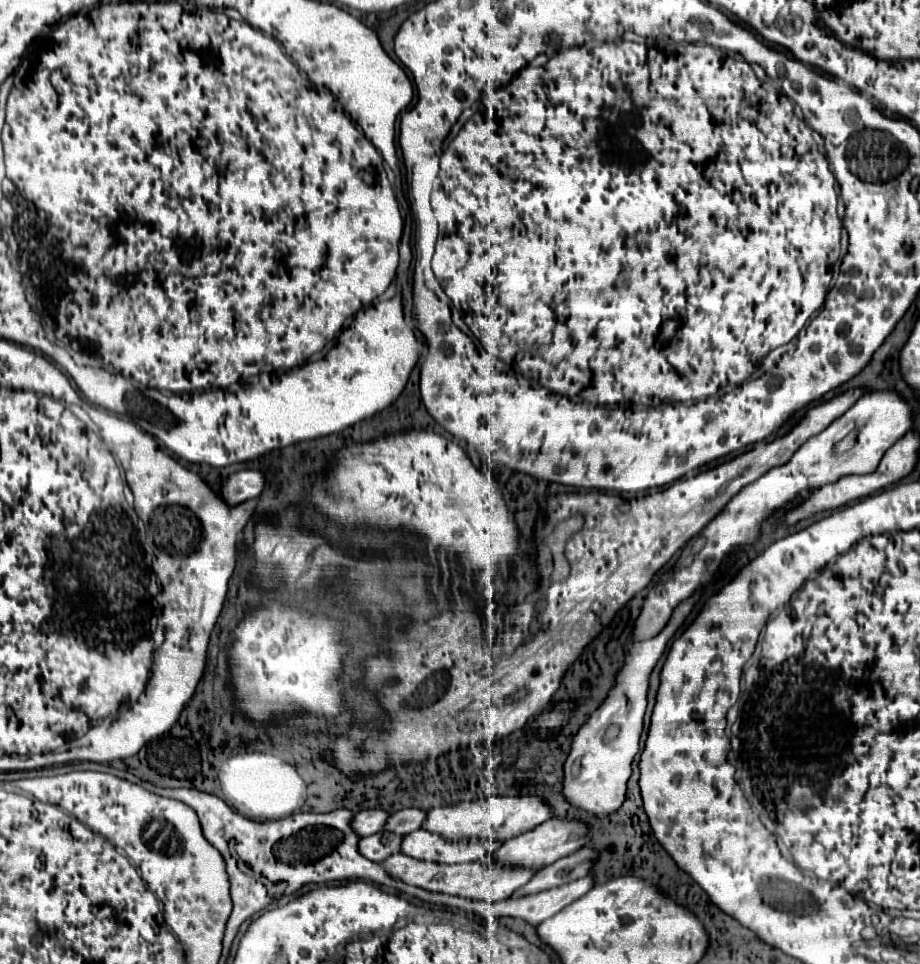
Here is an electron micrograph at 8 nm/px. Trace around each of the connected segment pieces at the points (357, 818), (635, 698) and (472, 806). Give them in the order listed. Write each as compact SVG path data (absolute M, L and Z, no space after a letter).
M366 809L366 811L358 811L354 813L350 827L358 837L366 837L366 835L374 835L378 831L382 831L382 823L386 823L386 817L390 813L382 811L382 809Z
M694 595L694 599L688 599L678 611L674 611L674 619L662 629L660 635L642 643L628 643L626 663L622 671L618 673L614 689L610 691L602 707L598 707L596 713L592 713L592 717L574 735L572 751L564 763L562 795L572 807L582 809L590 813L592 817L604 819L616 813L626 801L626 783L632 775L632 763L640 753L640 735L644 729L648 677L656 661L664 653L666 643L670 641L674 631L680 627L684 617L690 613L696 597L698 595Z
M488 797L484 801L458 803L440 809L430 809L422 827L446 841L508 841L524 831L534 829L552 817L552 809L538 797Z

